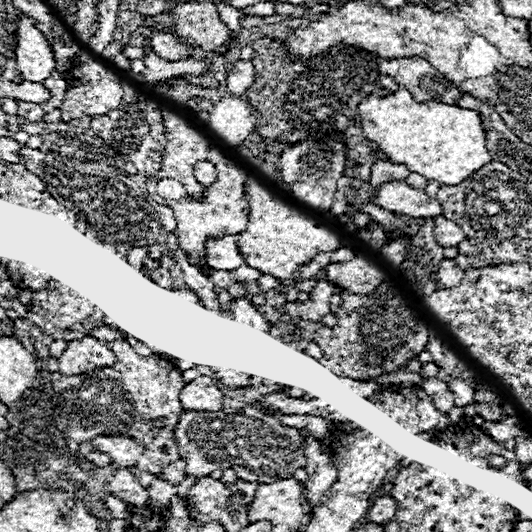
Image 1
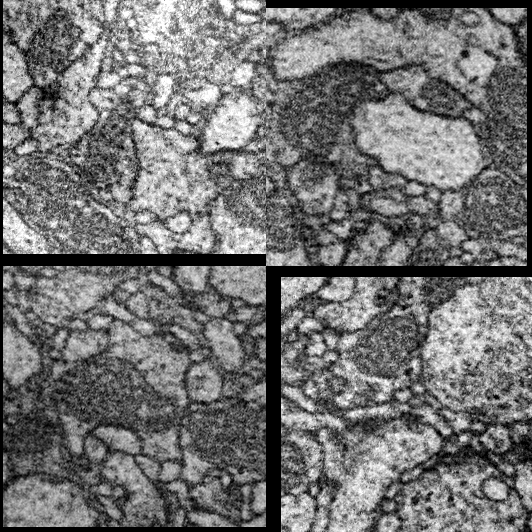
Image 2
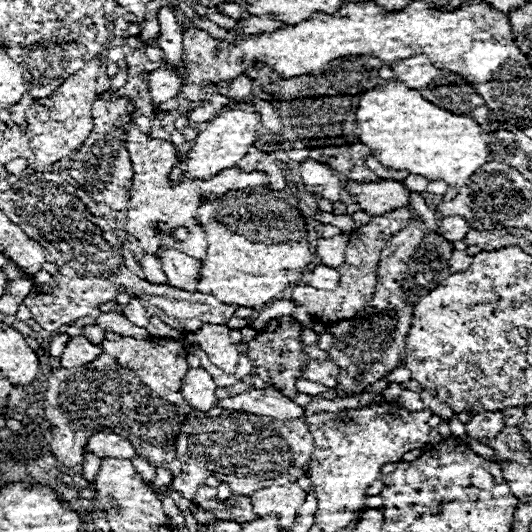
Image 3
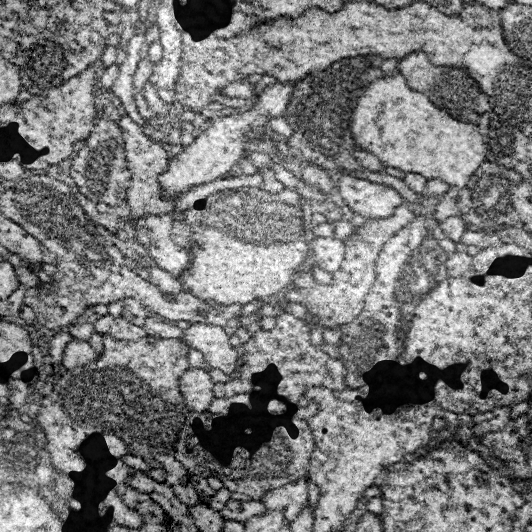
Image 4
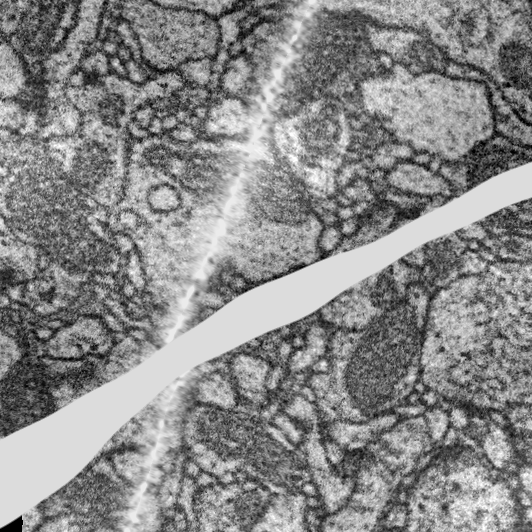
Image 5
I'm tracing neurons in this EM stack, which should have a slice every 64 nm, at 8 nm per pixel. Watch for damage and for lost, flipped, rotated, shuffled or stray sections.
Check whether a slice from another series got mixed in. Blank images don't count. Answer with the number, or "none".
none

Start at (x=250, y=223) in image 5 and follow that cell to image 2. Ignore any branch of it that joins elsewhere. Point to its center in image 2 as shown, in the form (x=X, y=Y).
(x=263, y=235)

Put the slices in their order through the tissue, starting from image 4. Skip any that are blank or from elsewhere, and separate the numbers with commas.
4, 3, 2, 1, 5

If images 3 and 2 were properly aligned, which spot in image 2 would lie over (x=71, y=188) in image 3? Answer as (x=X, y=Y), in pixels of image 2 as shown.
(x=73, y=176)

